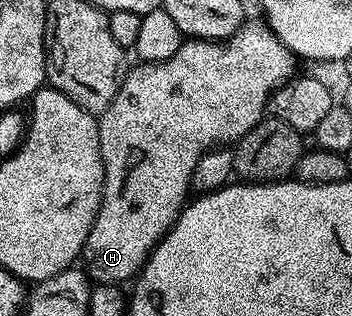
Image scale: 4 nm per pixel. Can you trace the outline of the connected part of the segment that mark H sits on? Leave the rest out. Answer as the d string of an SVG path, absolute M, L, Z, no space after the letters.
M245 24L232 38L223 41L187 40L184 41L181 48L177 48L177 52L173 52L173 56L169 56L169 60L139 64L136 65L136 70L135 67L128 69L117 96L113 96L113 104L109 104L109 108L98 119L101 160L103 161L103 199L99 205L97 216L93 220L93 228L89 228L89 236L85 240L81 255L82 269L92 283L100 286L119 286L124 284L123 282L128 281L127 283L130 283L138 275L143 265L146 264L151 249L167 235L167 231L170 230L176 218L179 217L179 211L183 209L188 201L189 191L191 190L191 177L193 176L193 168L197 168L197 160L201 160L201 156L205 156L205 152L238 142L258 122L263 121L271 95L296 73L295 65L297 65L295 55L292 54L288 46L281 44L281 40L271 30L270 26L266 24L260 24L260 26Z

